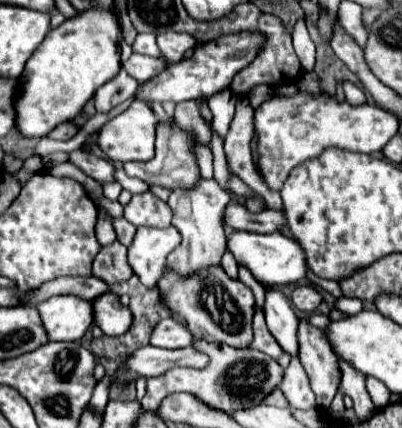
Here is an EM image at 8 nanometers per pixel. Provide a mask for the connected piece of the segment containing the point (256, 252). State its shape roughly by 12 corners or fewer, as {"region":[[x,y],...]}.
{"region":[[236,231],[228,249],[260,283],[298,283],[308,271],[294,237]]}

